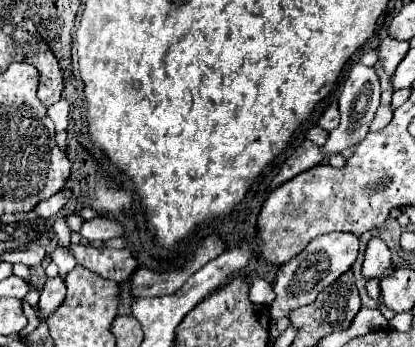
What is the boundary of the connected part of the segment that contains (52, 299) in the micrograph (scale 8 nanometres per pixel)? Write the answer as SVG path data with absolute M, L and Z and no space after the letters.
M60 277L54 279L46 279L44 289L40 293L40 303L38 303L38 313L40 313L40 321L48 321L52 317L52 313L58 309L58 305L62 305L66 295L66 285Z

